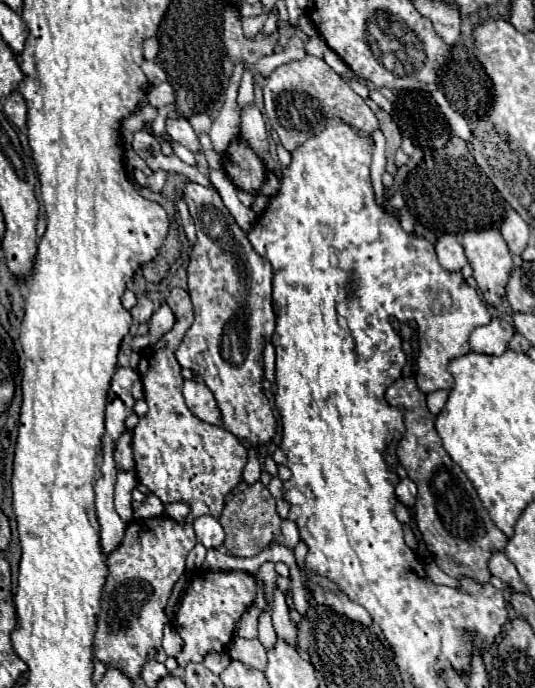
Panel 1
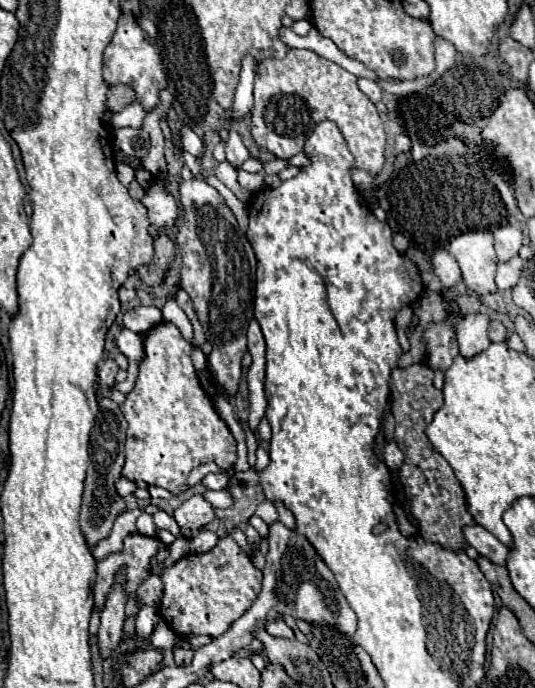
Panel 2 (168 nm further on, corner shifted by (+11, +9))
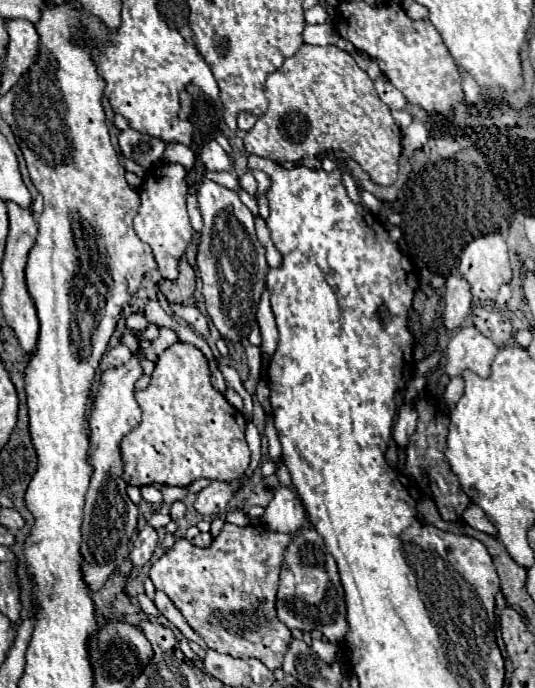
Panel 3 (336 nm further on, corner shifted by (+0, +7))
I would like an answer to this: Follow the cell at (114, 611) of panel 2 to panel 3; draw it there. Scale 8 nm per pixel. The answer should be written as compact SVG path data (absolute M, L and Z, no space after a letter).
M146 524L138 532L138 538L134 540L134 548L130 552L130 560L134 564L134 574L138 574L140 572L140 566L146 564L152 558L156 544L158 544L158 530L152 528L150 524Z

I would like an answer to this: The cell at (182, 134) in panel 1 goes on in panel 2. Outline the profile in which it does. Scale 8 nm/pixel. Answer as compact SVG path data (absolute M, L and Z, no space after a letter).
M189 126L181 128L181 144L183 144L183 150L193 154L195 158L203 156L203 142L201 142L201 138Z

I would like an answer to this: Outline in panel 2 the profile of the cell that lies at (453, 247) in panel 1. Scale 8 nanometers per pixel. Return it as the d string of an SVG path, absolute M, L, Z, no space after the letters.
M439 248L433 254L433 270L441 278L443 286L447 286L447 288L453 286L461 278L461 270L457 268L457 260L453 260L453 256L445 248Z

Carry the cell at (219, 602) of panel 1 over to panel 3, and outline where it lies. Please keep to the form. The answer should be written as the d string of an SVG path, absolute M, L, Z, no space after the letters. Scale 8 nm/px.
M224 524L222 532L212 540L208 548L198 548L186 538L176 540L176 544L166 550L152 566L150 580L158 590L164 590L176 608L182 612L192 630L206 642L208 648L230 654L234 658L258 658L270 670L282 666L284 654L292 640L290 630L276 616L276 590L278 576L284 564L284 550L294 540L294 534L274 532L264 524Z

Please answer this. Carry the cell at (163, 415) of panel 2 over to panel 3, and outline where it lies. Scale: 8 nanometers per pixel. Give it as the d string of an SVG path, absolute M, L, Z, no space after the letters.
M186 342L166 348L156 362L148 388L136 392L142 422L120 442L124 480L132 486L168 484L188 486L196 478L234 480L250 464L244 440L246 420L210 384L210 368L204 354Z

